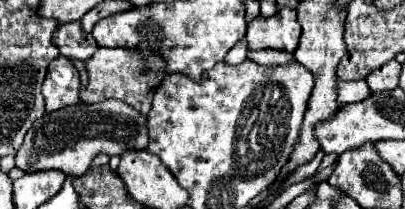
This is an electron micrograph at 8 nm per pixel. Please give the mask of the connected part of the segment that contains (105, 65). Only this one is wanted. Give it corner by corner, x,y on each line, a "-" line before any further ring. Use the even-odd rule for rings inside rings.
99,48
91,60
85,62
89,70
89,86
79,92
83,102
99,102
107,98
117,98
139,112
147,114
151,110
151,100
155,94
155,88
165,80
165,60
159,58
157,54
147,54
143,56
139,50
135,52
133,48

